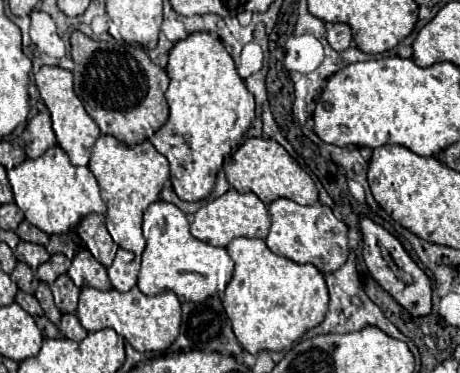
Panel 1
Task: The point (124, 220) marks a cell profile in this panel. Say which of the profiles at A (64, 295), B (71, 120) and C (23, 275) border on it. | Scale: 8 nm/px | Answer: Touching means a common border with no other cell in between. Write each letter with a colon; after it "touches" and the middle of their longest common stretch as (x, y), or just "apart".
A: apart
B: touches (91, 149)
C: apart

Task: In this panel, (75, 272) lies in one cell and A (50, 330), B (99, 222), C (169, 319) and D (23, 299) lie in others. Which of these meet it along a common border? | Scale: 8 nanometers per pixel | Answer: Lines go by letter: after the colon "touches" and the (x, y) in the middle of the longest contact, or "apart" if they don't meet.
A: apart
B: touches (94, 256)
C: touches (96, 288)
D: apart

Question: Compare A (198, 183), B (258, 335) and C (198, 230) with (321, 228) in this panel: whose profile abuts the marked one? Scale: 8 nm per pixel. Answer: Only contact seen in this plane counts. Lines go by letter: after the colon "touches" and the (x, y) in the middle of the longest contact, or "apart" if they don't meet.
A: apart
B: touches (291, 258)
C: touches (270, 221)

